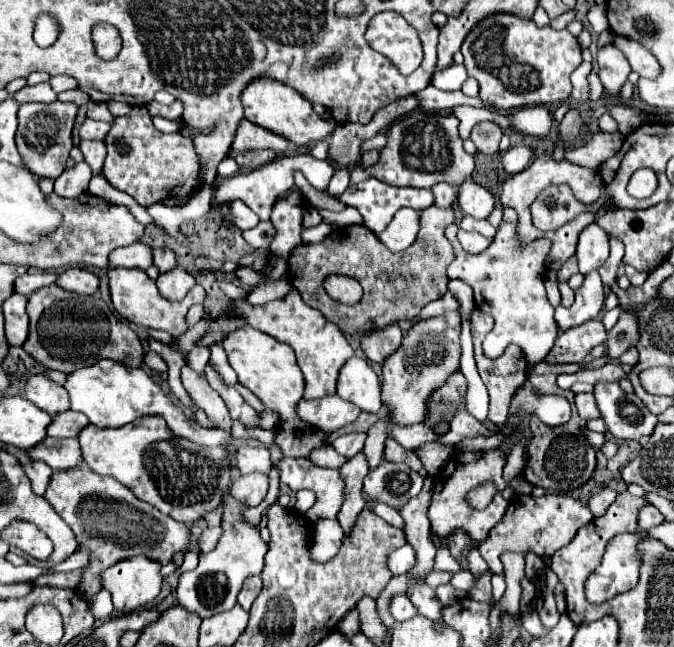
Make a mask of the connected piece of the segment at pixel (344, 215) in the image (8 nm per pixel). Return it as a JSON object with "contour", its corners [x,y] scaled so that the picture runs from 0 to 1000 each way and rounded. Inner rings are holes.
{"contour":[[[513,320],[506,329],[491,328],[484,323],[475,323],[475,328],[479,334],[479,343],[496,345],[507,352],[539,345],[536,331],[524,320]]]}

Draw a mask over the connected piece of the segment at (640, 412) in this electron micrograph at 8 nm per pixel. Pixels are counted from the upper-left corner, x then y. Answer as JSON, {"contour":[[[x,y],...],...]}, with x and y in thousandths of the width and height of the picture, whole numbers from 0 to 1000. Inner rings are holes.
{"contour":[[[918,587],[886,590],[880,612],[904,671],[915,680],[960,680],[975,658],[975,646],[957,631],[948,612],[930,612]]]}

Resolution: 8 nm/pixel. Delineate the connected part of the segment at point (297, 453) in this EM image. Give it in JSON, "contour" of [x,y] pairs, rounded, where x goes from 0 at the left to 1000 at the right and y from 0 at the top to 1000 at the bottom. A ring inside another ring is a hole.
{"contour":[[[358,504],[346,513],[340,513],[331,526],[331,538],[337,544],[337,556],[343,563],[343,569],[352,575],[355,594],[361,594],[364,600],[369,600],[399,634],[411,637],[417,646],[417,658],[414,658],[414,674],[411,674],[411,686],[417,689],[423,705],[435,705],[435,708],[450,708],[455,705],[464,692],[482,686],[482,668],[479,671],[455,671],[458,683],[444,683],[444,677],[429,677],[429,671],[435,668],[453,668],[458,665],[458,655],[447,652],[444,643],[438,640],[438,624],[447,618],[450,612],[450,578],[438,560],[438,547],[426,532],[417,532],[411,526],[405,526],[399,516],[381,513],[378,507],[369,504]]]}

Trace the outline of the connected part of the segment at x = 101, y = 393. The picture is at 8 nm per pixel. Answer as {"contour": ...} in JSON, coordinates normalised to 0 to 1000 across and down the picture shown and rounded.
{"contour":[[[153,553],[153,556],[141,560],[138,566],[108,572],[99,581],[99,590],[93,597],[102,606],[105,634],[123,637],[135,655],[150,658],[150,662],[156,662],[156,658],[174,662],[174,658],[197,652],[206,643],[236,640],[245,646],[248,658],[254,662],[254,668],[263,677],[274,677],[292,689],[328,689],[340,685],[349,696],[362,688],[393,691],[387,683],[374,677],[352,679],[341,671],[334,671],[331,665],[295,658],[286,646],[280,646],[280,640],[274,640],[266,628],[257,624],[257,618],[242,606],[242,600],[212,569],[191,569],[180,560]]]}

